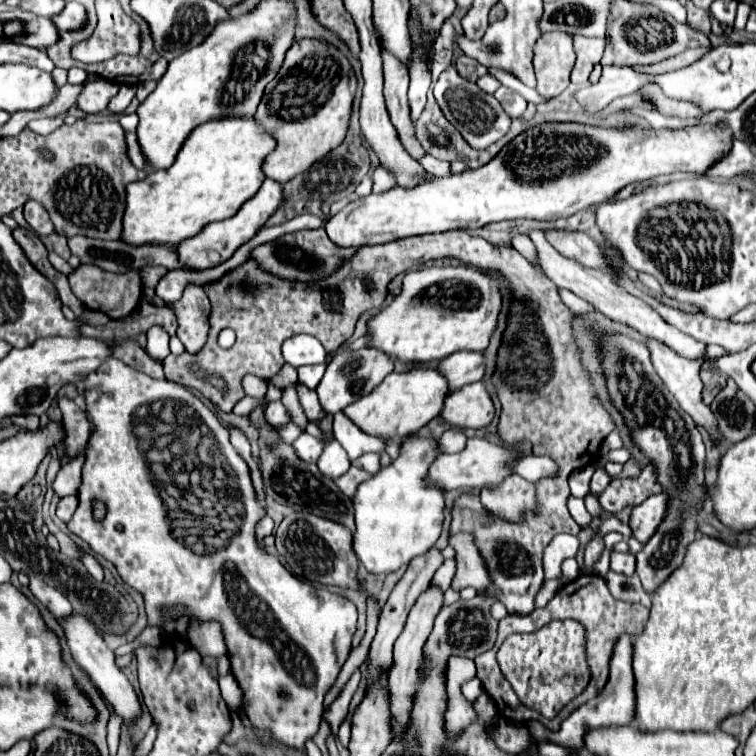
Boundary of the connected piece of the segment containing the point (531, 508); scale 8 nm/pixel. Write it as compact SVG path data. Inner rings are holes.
M512 475L498 491L482 491L480 503L490 515L520 523L528 513L536 511L536 487L520 475Z

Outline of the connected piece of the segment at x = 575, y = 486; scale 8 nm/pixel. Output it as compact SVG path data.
M591 465L572 472L568 477L571 495L585 497L590 491L589 484L593 473L594 468Z

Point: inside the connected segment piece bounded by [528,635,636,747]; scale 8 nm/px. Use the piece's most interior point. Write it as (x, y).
(615, 706)

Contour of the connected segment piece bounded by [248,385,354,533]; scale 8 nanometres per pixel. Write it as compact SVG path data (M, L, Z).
M268 385L268 393L264 397L264 403L260 407L256 407L248 417L252 421L252 425L258 429L260 437L258 437L258 447L260 447L260 459L262 459L262 477L264 477L264 487L266 487L266 495L274 497L278 503L292 507L294 511L304 511L304 513L312 513L318 517L326 517L330 521L342 523L346 529L350 529L354 533L354 507L352 507L352 499L346 497L336 483L320 473L320 469L316 465L310 463L302 463L294 451L292 445L284 443L278 429L272 427L266 419L264 419L264 407L272 401L278 401L282 397L282 389Z

